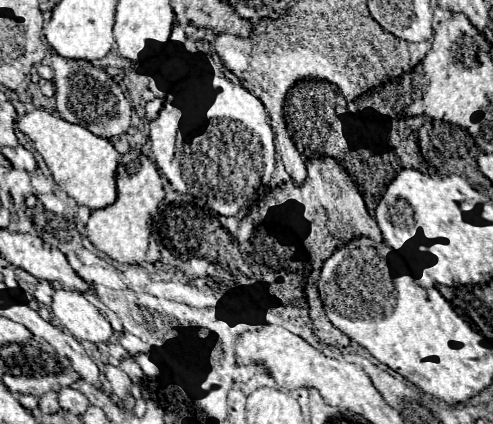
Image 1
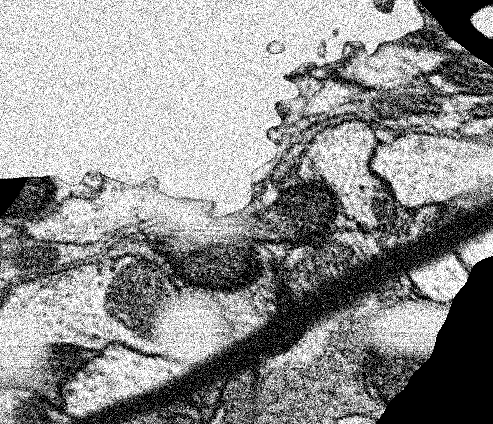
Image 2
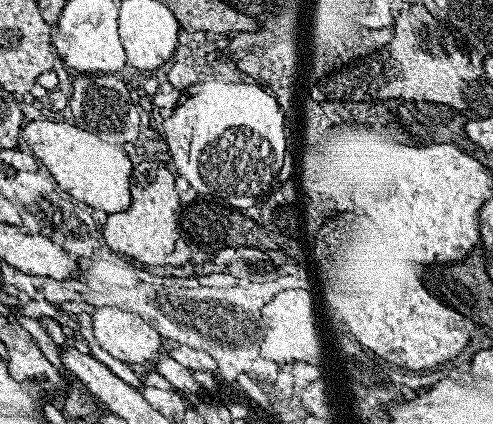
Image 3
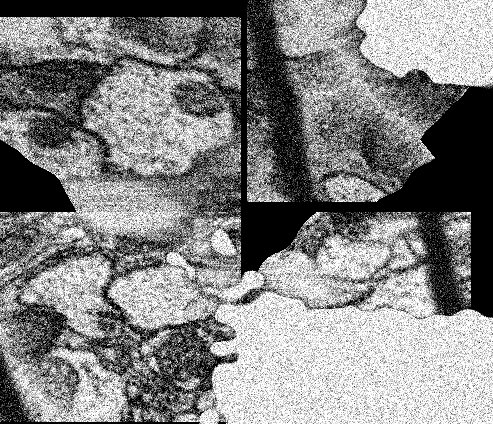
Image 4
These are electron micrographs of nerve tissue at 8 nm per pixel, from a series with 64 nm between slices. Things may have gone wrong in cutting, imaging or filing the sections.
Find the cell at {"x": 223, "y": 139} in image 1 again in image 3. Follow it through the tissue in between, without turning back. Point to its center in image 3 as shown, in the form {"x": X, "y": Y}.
{"x": 224, "y": 140}

